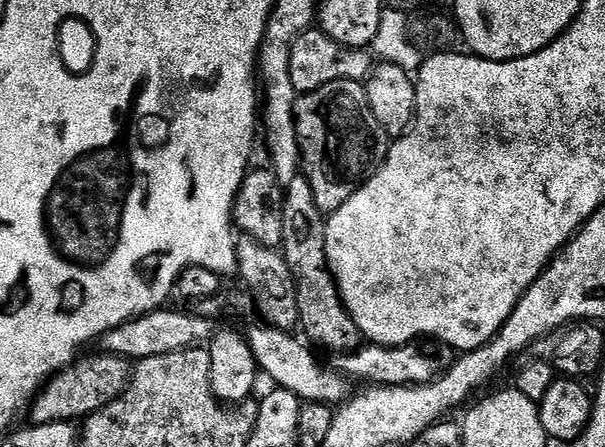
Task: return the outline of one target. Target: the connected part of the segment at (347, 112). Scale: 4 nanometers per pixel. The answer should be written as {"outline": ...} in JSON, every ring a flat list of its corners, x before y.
{"outline":[[359,81,327,83,315,91,300,94,293,106,303,169,307,174,309,185,313,188,315,203,326,215,339,211,339,207,343,207,343,203,347,203,353,192,360,189,366,178,374,172,375,162,378,160,377,137,379,138,381,128,375,115,371,115,365,86]]}

